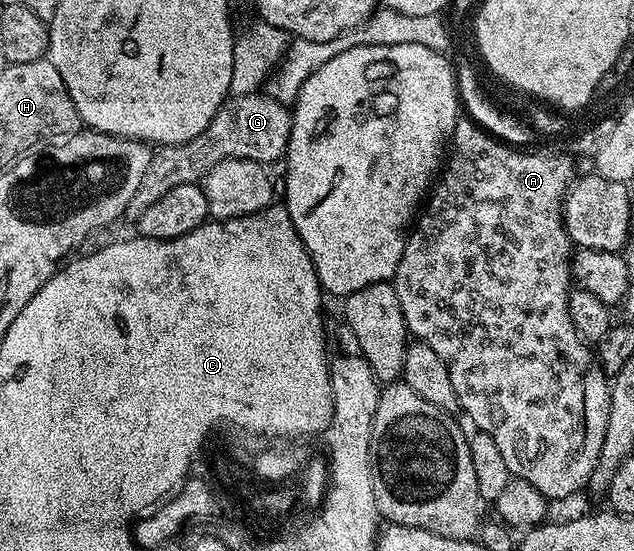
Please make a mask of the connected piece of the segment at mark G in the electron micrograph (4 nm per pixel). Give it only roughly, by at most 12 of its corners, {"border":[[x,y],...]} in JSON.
{"border":[[268,94],[226,100],[203,134],[154,155],[125,216],[204,181],[224,160],[285,154],[290,109]]}

